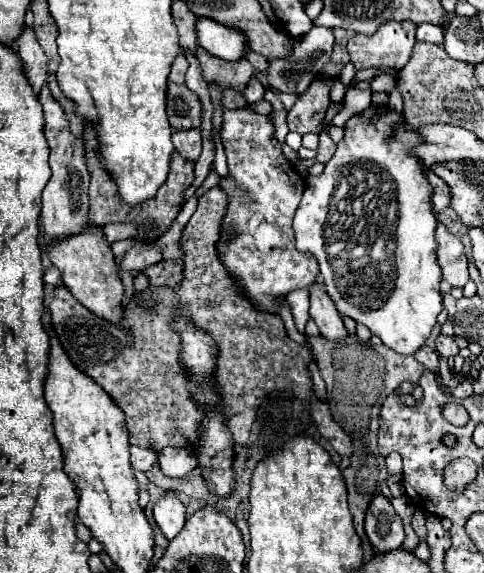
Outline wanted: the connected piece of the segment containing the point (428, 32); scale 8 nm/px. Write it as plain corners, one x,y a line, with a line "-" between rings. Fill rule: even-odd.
422,24
422,26
418,26
418,30
416,30
416,40
432,42
432,44
442,44
442,40
444,40
444,30
442,30
440,26
434,26
434,24

